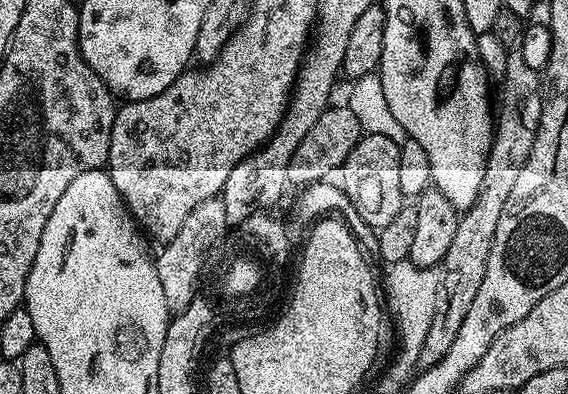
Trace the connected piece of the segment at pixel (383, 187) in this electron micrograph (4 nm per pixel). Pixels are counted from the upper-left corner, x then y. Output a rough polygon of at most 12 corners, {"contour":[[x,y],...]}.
{"contour":[[364,134],[338,170],[373,230],[406,206],[400,145]]}

